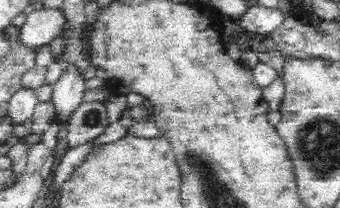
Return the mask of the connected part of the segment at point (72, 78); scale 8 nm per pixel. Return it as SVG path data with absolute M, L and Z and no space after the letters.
M69 64L52 88L51 99L55 102L57 109L56 119L58 119L58 123L62 127L62 123L68 121L72 112L82 104L82 97L86 89L84 77L80 74L78 65Z

